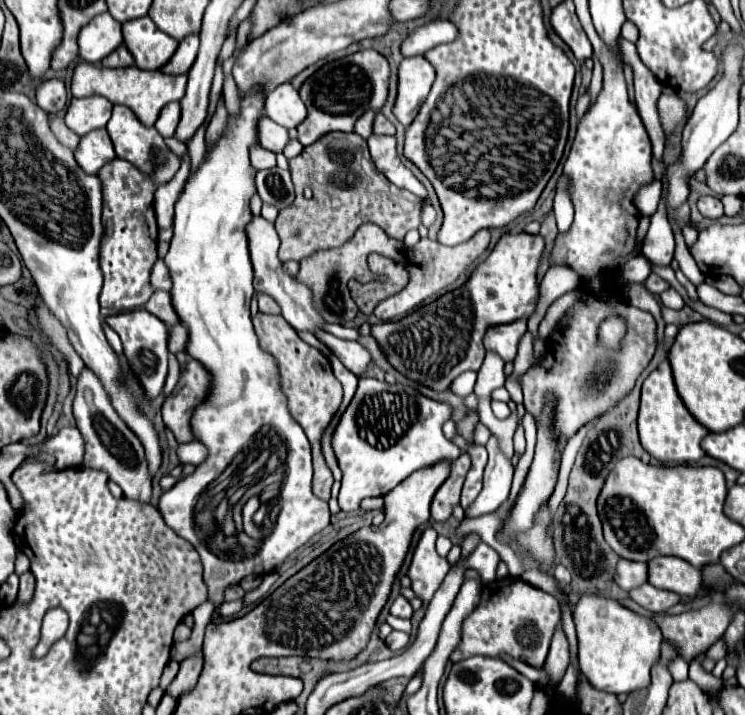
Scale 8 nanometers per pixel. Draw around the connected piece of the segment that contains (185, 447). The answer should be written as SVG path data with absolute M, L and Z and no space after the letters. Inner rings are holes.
M188 442L188 444L180 444L178 448L178 458L184 464L202 464L208 458L208 450L206 446L202 446L202 442Z

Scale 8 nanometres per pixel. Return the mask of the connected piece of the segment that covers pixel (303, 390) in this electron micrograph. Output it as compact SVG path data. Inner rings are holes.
M256 314L252 318L252 322L254 322L254 330L256 330L262 350L266 350L268 354L272 354L276 358L278 374L280 374L280 388L288 400L288 410L290 410L292 418L304 428L308 440L310 440L312 462L314 462L312 490L320 500L330 500L330 488L334 484L334 478L332 478L332 472L322 456L320 440L322 440L324 430L330 426L334 414L338 412L338 408L342 404L342 394L344 394L342 386L336 380L328 358L320 350L306 344L298 336L298 332L292 330L292 326L288 326L288 322L284 322L282 316Z

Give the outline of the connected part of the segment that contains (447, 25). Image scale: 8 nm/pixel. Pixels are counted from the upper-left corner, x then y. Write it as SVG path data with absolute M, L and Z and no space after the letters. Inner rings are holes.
M434 20L428 22L422 28L416 28L402 44L402 54L404 56L416 56L416 54L424 54L430 48L444 44L444 42L452 42L458 38L458 28L454 22L450 20Z

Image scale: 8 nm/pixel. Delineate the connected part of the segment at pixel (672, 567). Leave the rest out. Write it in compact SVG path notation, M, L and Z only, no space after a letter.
M656 556L648 562L648 582L656 588L676 592L682 598L696 598L702 590L702 570L692 568L688 562L684 562L676 556Z

